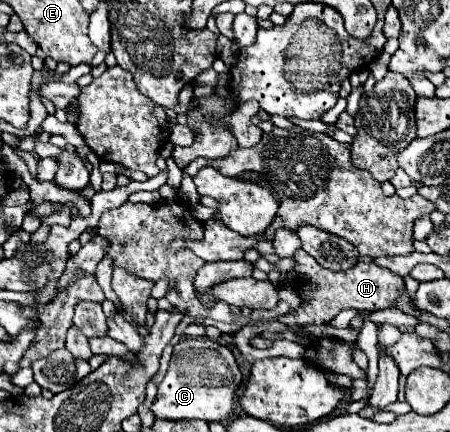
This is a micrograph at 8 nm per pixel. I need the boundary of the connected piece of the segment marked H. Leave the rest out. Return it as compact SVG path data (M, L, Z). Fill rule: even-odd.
M302 249L294 253L294 271L296 271L296 283L304 289L304 285L312 287L308 301L300 303L298 309L292 309L286 315L276 317L276 321L292 327L292 325L324 325L330 319L334 319L342 309L358 309L358 311L376 311L376 309L388 309L396 305L398 295L406 295L406 287L400 275L386 271L378 267L376 263L356 263L348 271L330 271L316 263L316 259Z

